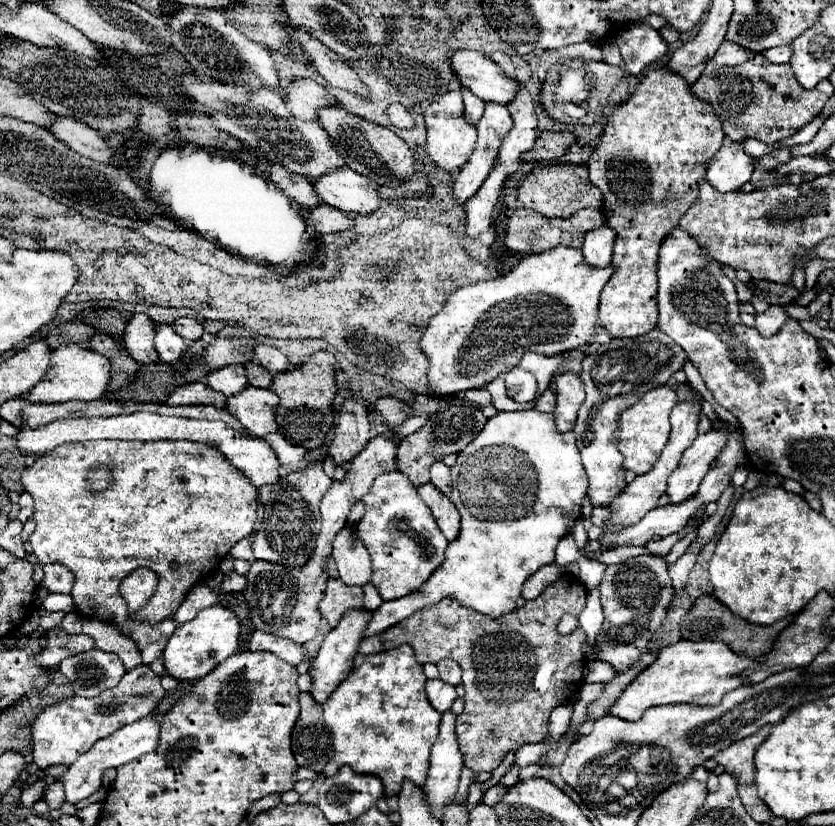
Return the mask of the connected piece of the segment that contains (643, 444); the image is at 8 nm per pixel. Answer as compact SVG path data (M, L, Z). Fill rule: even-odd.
M659 386L651 392L647 392L639 402L635 402L627 412L621 414L621 434L617 448L625 456L623 468L633 470L635 474L645 474L653 468L657 462L661 450L665 448L669 440L669 412L677 404L677 394L669 386Z

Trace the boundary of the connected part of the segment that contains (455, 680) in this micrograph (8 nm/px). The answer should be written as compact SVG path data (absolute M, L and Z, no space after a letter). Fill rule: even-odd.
M441 660L437 664L439 668L439 678L451 686L459 686L461 684L461 668L453 662L453 660Z

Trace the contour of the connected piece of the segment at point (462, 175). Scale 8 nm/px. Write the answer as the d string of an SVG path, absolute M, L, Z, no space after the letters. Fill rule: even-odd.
M487 104L483 118L479 120L479 140L477 146L469 158L469 162L461 168L455 180L455 198L465 202L471 198L479 186L489 176L493 162L499 154L499 146L505 138L505 134L511 130L513 118L503 104Z

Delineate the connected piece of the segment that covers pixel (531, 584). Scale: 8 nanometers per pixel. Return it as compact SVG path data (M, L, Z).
M549 564L549 566L543 566L539 572L531 574L527 578L527 584L523 584L523 590L521 590L521 596L525 600L535 600L553 580L557 580L561 576L561 568L555 566L555 564Z

